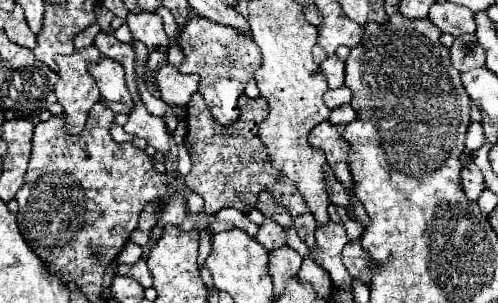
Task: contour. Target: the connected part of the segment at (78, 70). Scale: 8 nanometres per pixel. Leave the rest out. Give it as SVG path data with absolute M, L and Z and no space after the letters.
M88 46L88 48L82 48L82 50L76 50L68 56L58 56L56 58L56 64L58 64L58 74L60 74L60 82L54 86L54 94L58 98L58 102L62 104L64 108L64 114L66 114L66 128L70 134L80 134L84 130L84 122L88 118L88 112L90 108L100 102L100 92L98 92L98 86L94 82L94 76L88 72L88 66L90 64L96 64L100 62L100 52L96 46Z

